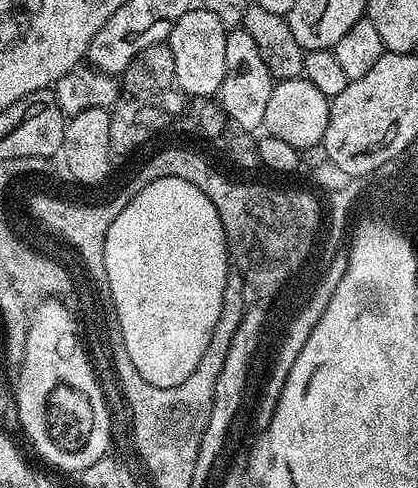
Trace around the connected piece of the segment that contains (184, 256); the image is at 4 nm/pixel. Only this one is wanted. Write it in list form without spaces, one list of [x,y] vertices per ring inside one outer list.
[[[157,178],[157,182],[149,182],[136,196],[113,218],[113,226],[109,226],[109,234],[105,234],[105,274],[109,274],[109,298],[115,304],[115,316],[119,319],[117,330],[123,335],[123,345],[129,354],[129,362],[149,382],[158,388],[177,386],[197,370],[197,362],[201,362],[201,354],[205,354],[205,346],[209,346],[209,338],[213,334],[213,326],[217,326],[217,318],[221,318],[221,298],[225,294],[225,282],[229,271],[228,233],[223,231],[223,223],[217,214],[217,206],[193,182],[185,182],[185,178]]]

